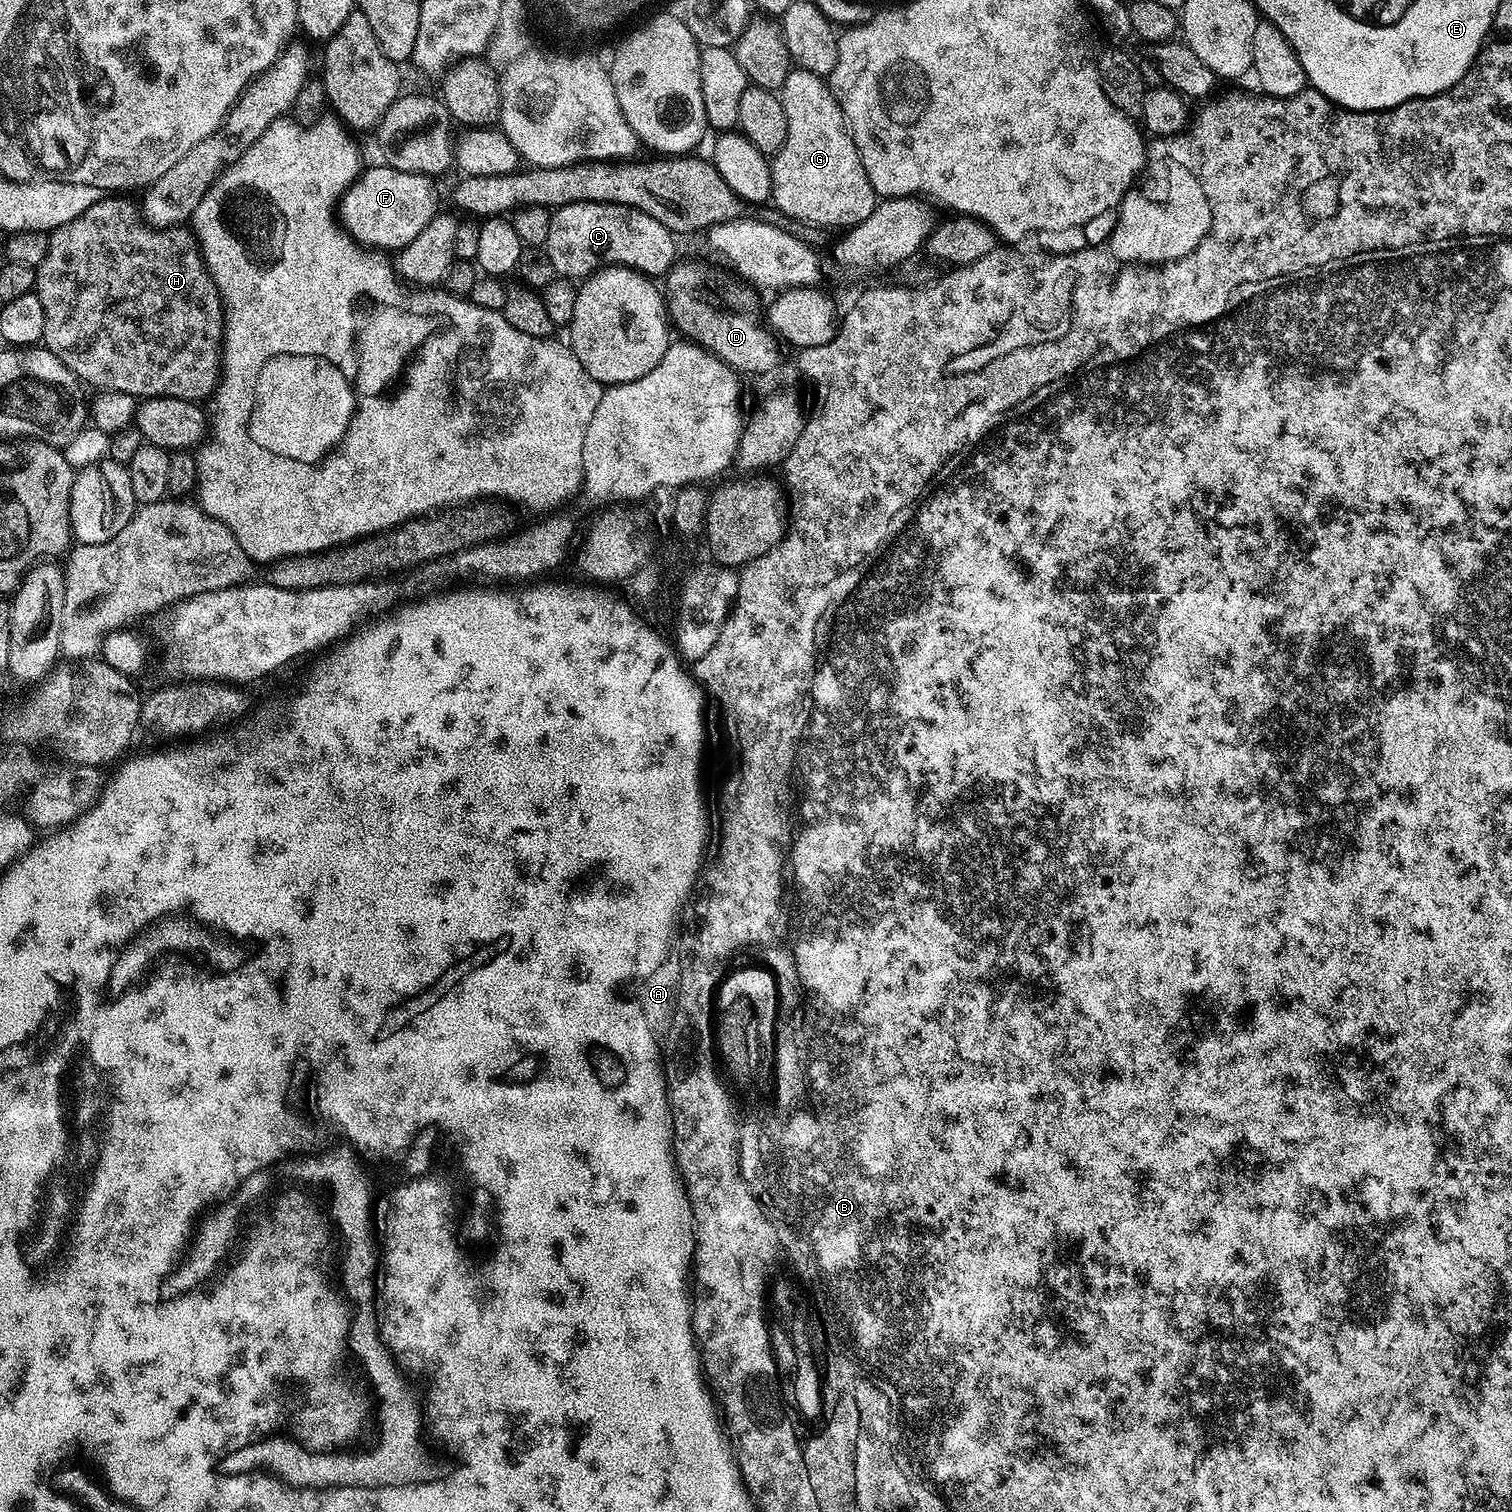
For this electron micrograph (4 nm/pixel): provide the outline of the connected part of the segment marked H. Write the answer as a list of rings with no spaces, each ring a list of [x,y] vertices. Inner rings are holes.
[[[102,198],[90,206],[90,210],[78,214],[78,218],[52,229],[46,246],[46,258],[42,258],[40,265],[35,268],[34,291],[38,302],[42,302],[44,315],[43,347],[49,348],[80,381],[85,385],[93,384],[96,390],[121,392],[137,398],[169,396],[193,402],[207,401],[215,391],[222,367],[222,305],[216,284],[208,277],[195,237],[187,227],[153,230],[143,226],[138,217],[137,205],[135,208],[130,201],[120,199],[124,198]]]

